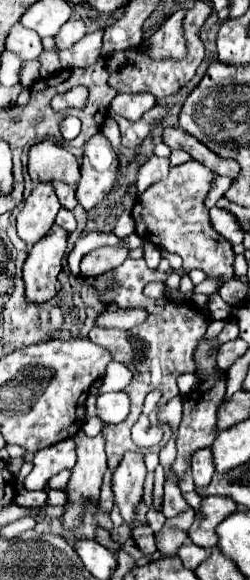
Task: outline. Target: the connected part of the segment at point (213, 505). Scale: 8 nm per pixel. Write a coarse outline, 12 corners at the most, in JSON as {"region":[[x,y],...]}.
{"region":[[206,497],[196,511],[188,539],[216,547],[216,525],[234,511],[222,497]]}

